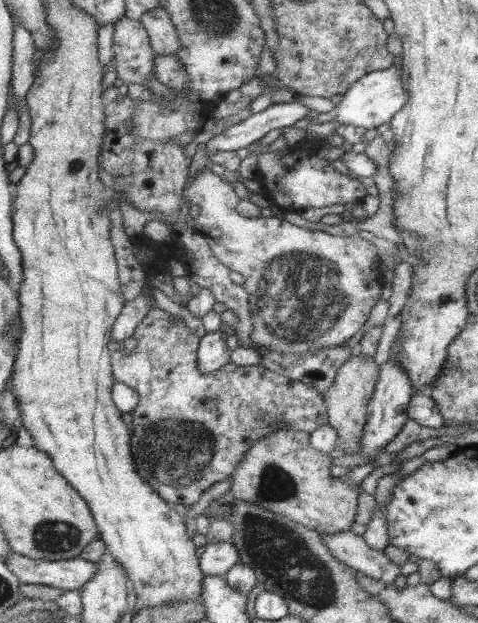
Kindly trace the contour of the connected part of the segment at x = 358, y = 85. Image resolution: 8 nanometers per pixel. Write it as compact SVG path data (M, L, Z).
M391 65L385 70L372 70L363 78L360 78L349 90L344 97L333 109L333 111L325 114L319 113L313 123L323 123L332 120L339 121L346 127L361 126L361 128L371 129L390 122L395 114L399 112L408 101L408 92L404 89L403 73L400 65Z

